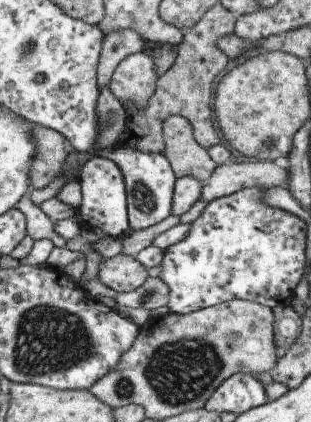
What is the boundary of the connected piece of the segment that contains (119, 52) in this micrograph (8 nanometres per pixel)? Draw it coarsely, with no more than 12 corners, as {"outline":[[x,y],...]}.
{"outline":[[133,30],[103,36],[96,84],[105,88],[126,55],[141,52]]}

